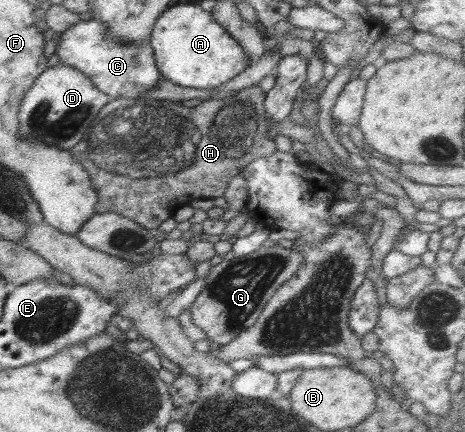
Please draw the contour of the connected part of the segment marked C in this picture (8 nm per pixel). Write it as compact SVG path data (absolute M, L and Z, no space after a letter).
M88 17L79 20L61 34L54 54L59 57L59 63L83 73L87 79L91 79L95 89L111 99L144 97L163 78L149 42L141 45L117 45L105 33L105 23Z

